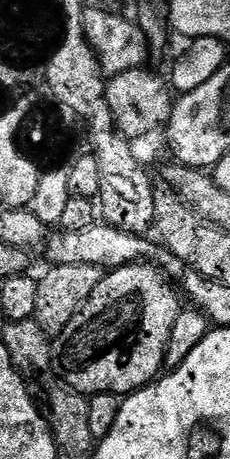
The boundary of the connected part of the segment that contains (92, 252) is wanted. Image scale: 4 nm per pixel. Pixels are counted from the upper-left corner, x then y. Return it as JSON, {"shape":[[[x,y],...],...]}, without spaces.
{"shape":[[[97,225],[82,231],[56,233],[47,240],[46,252],[56,265],[94,265],[101,269],[115,269],[129,265],[140,265],[147,261],[165,272],[171,273],[178,267],[178,260],[159,242],[151,243],[144,235],[127,235],[107,225]]]}

